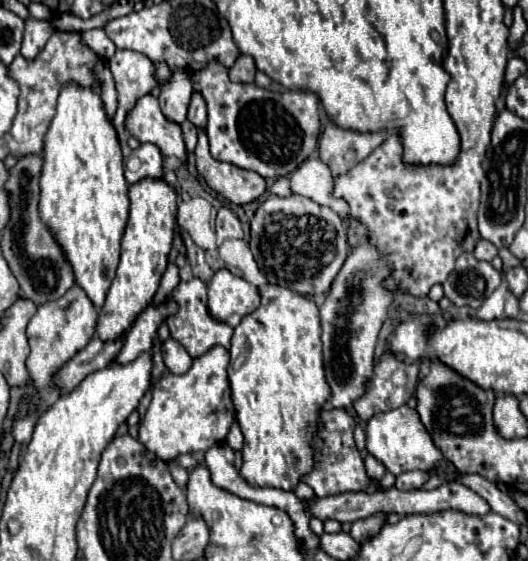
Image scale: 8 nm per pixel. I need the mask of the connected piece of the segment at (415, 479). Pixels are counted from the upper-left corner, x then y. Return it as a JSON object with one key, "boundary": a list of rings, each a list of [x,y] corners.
{"boundary":[[[409,471],[409,473],[401,473],[395,481],[395,487],[399,487],[401,491],[413,491],[419,489],[429,475],[419,475],[419,471]]]}

